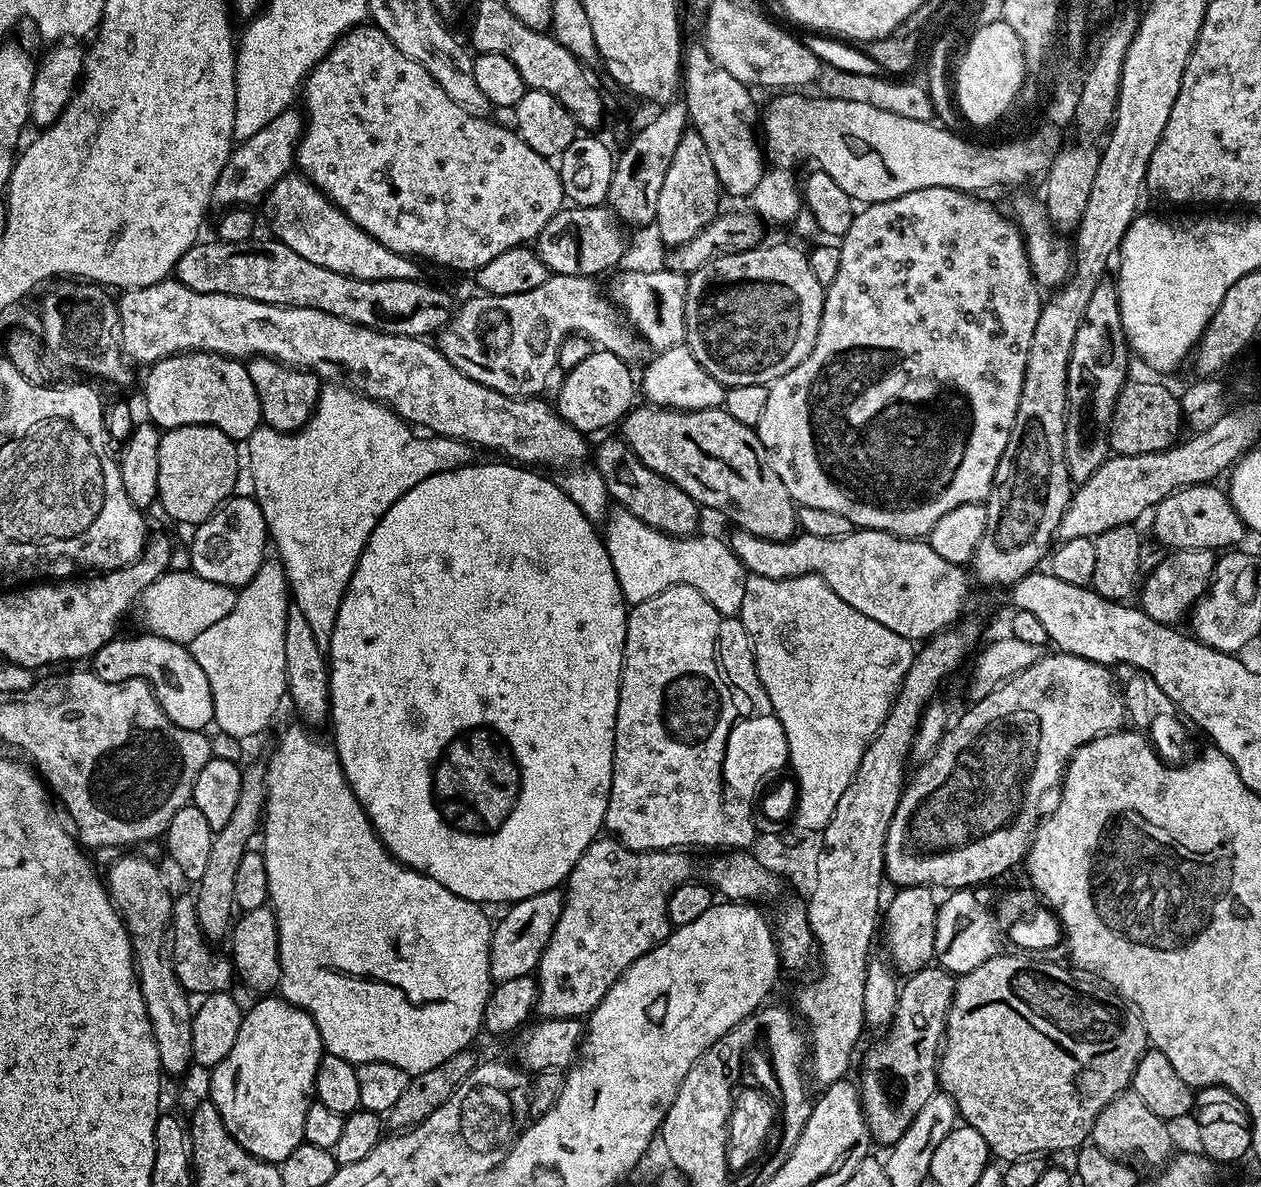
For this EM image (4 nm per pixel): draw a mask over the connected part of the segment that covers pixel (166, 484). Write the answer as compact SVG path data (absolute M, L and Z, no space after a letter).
M205 424L167 429L160 437L158 446L158 504L172 520L195 526L209 520L216 509L237 491L236 479L242 472L242 456L236 453L237 441L222 430Z

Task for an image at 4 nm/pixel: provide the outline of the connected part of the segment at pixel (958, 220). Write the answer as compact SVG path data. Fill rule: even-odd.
M930 186L893 200L861 207L852 219L850 230L846 230L839 241L842 262L838 262L838 275L826 286L818 338L802 363L770 385L766 411L762 414L762 422L755 427L768 455L768 465L778 478L782 478L782 486L786 486L800 508L815 506L817 510L834 510L834 514L850 518L857 529L876 528L880 532L893 532L896 536L924 538L934 522L938 522L942 514L954 510L954 506L987 501L1002 450L1006 450L1018 414L1030 338L1034 338L1034 326L1038 326L1042 295L1032 277L1024 249L1024 235L1015 219L1004 217L984 199L988 198L977 198L946 186Z

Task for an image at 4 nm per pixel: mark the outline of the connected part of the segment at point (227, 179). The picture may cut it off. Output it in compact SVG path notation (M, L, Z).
M293 106L288 108L282 114L278 114L278 118L274 118L274 122L268 123L266 126L262 126L262 130L258 130L258 134L254 134L249 140L241 140L233 147L232 152L228 155L228 161L226 166L222 166L222 174L218 174L218 182L214 182L214 190L212 191L212 204L218 206L221 204L221 209L227 210L229 208L235 208L237 206L256 206L263 201L264 197L267 196L268 191L275 186L275 184L282 179L282 177L289 175L293 171L296 163L296 145L299 144L300 139L304 137L304 126L306 120L302 115L299 107Z

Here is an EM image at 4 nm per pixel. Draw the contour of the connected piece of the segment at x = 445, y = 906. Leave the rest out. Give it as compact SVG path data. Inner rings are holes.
M304 726L288 728L280 736L276 749L272 752L272 765L266 768L268 798L264 806L262 837L264 836L264 861L268 879L268 899L273 914L278 922L278 954L280 955L279 995L298 1006L303 1012L309 1012L318 1026L318 1034L324 1043L327 1055L337 1056L351 1064L366 1062L390 1062L409 1074L422 1070L434 1070L446 1058L465 1051L476 1035L481 1035L484 1011L488 996L492 993L494 981L490 974L490 942L492 941L493 921L483 907L473 900L462 898L446 886L434 882L434 878L423 872L415 872L398 860L393 860L387 848L378 842L368 814L352 793L348 779L340 765L335 747L324 740L319 740L315 731Z

